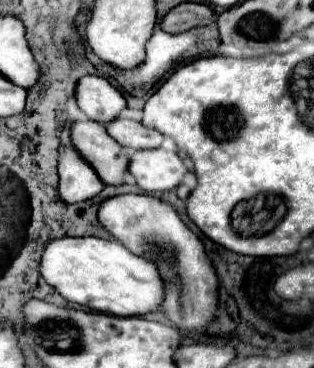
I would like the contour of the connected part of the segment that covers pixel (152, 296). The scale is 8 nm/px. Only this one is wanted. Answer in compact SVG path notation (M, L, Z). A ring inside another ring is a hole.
M62 237L52 241L42 255L40 263L42 277L66 299L78 305L84 305L92 311L110 313L116 317L142 317L162 309L164 297L164 277L158 273L154 261L130 253L120 241L100 239L100 237Z

